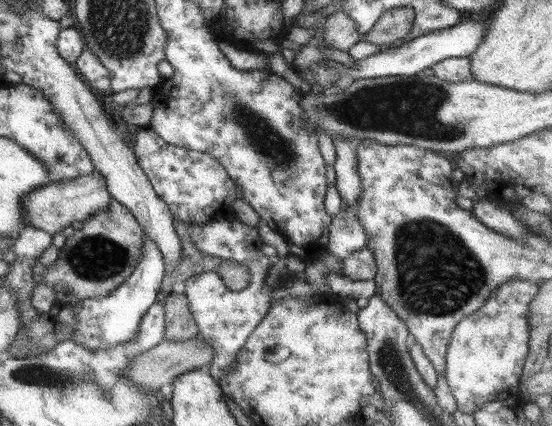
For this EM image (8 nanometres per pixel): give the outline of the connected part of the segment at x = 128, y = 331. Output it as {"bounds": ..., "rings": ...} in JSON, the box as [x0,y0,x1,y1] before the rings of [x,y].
{"bounds":[69,233,165,353],"rings":[[[144,233],[144,245],[142,245],[142,255],[140,255],[138,266],[119,287],[116,287],[116,290],[112,290],[105,297],[84,299],[70,304],[76,316],[76,324],[69,340],[94,353],[134,342],[142,317],[154,303],[157,303],[165,276],[165,265],[162,251]]]}

